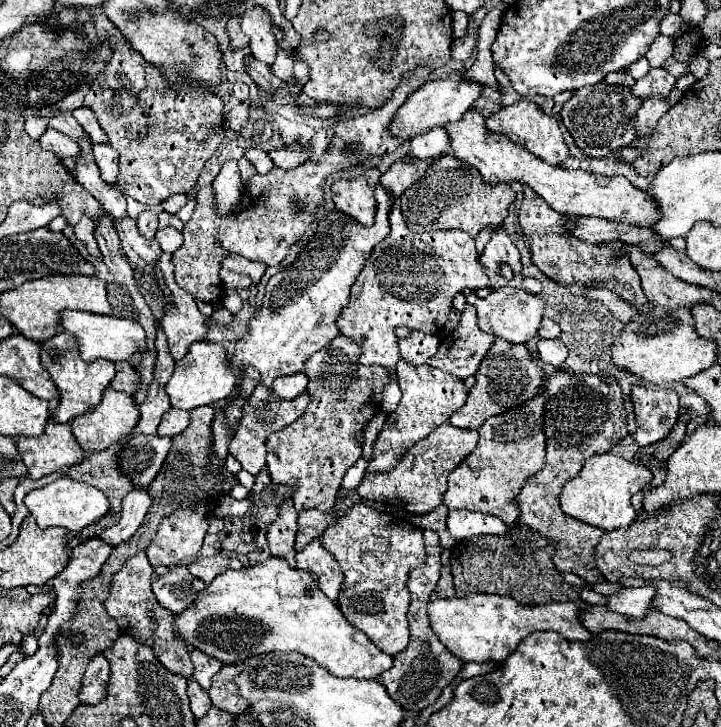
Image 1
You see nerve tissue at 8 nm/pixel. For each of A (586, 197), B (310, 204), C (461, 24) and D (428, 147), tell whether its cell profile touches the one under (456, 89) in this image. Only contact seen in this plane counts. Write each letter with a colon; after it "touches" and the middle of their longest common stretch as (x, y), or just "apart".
A: touches (461, 117)
B: touches (399, 106)
C: apart
D: touches (426, 131)

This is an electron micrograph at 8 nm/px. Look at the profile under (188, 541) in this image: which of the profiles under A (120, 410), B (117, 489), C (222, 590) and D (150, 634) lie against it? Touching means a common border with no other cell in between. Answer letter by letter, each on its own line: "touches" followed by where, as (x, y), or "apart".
A: apart
B: apart
C: apart
D: touches (148, 559)

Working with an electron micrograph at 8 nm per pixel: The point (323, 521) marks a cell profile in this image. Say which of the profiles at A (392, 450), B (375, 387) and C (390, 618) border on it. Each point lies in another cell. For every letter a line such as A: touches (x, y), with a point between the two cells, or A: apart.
A: apart
B: touches (316, 509)
C: touches (334, 523)

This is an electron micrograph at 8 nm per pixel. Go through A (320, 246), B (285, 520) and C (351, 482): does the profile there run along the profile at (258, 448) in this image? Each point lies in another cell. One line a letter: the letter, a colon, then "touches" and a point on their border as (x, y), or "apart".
A: touches (264, 385)
B: apart
C: apart

